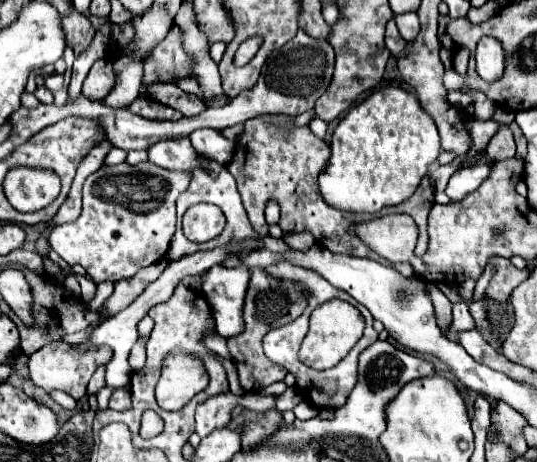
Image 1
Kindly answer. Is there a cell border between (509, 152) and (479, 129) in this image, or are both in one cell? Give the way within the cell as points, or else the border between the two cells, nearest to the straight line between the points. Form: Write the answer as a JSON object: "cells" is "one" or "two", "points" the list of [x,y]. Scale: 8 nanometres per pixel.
{"cells":"two","points":[[485,150],[487,148],[488,142],[490,141],[490,138],[497,131],[499,131],[502,125]]}

